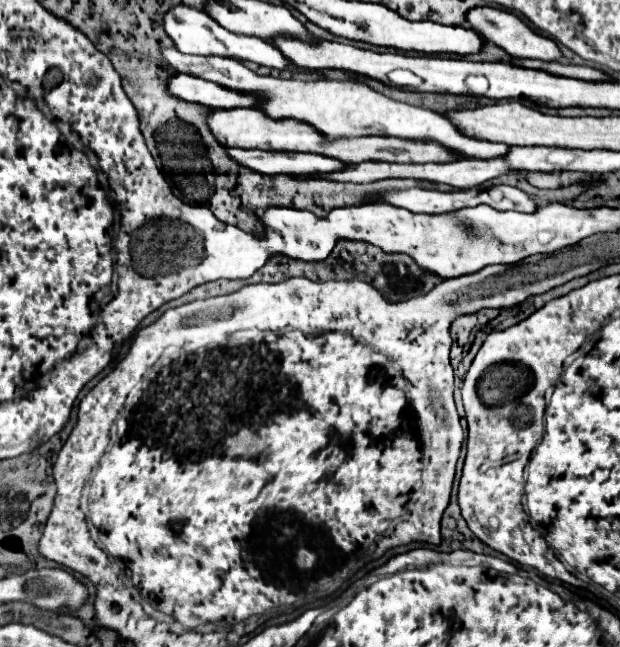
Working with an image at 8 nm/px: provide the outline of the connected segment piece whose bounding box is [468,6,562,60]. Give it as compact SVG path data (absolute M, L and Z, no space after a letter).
M492 6L474 8L468 12L468 22L484 40L490 40L496 46L504 48L512 58L538 58L538 60L560 60L562 58L562 52L558 50L554 40L536 34L524 20L520 20L516 14L508 10L500 10Z

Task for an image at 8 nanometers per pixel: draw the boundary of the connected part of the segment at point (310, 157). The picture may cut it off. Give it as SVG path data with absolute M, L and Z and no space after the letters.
M228 148L228 158L260 174L308 174L308 172L336 172L346 168L340 160L332 160L322 154L302 152L264 152L264 150L238 150Z

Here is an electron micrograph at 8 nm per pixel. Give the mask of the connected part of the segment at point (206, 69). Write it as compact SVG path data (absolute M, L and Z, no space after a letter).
M164 48L160 50L162 58L168 62L170 68L182 74L200 76L202 80L216 82L218 86L248 92L258 98L258 110L262 110L272 120L300 120L310 126L314 126L326 140L336 138L356 138L356 136L398 136L406 140L432 140L444 146L446 150L474 160L492 160L502 158L510 152L508 144L494 144L494 142L482 142L482 140L468 140L466 136L460 136L452 128L452 124L440 116L438 112L410 106L398 100L392 100L364 82L356 80L318 80L318 82L302 82L302 80L282 80L272 76L258 76L252 70L248 70L244 64L232 58L220 58L220 56L184 56L176 52L176 48Z

